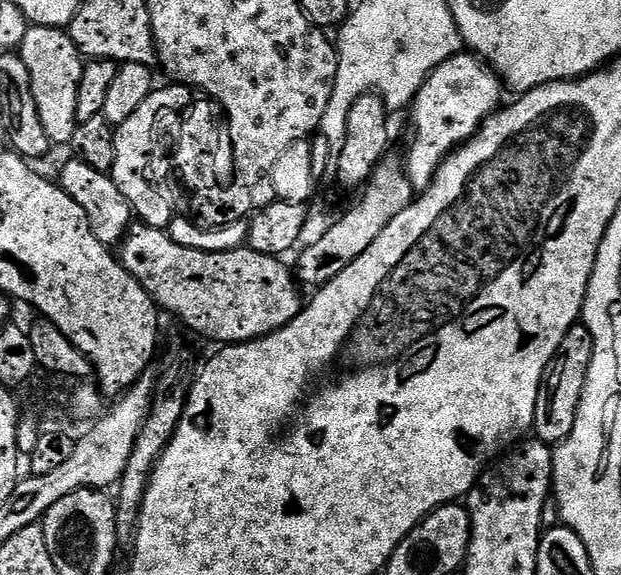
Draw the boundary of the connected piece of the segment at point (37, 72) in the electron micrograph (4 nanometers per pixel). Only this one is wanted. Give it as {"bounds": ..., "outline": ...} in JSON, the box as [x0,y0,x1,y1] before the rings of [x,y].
{"bounds":[18,25,86,146],"outline":[[[32,25],[18,48],[26,71],[30,71],[30,87],[34,91],[34,103],[38,103],[38,119],[46,130],[53,146],[71,146],[72,136],[78,124],[78,83],[82,83],[82,71],[86,64],[78,47],[72,42],[71,32],[45,25]]]}

